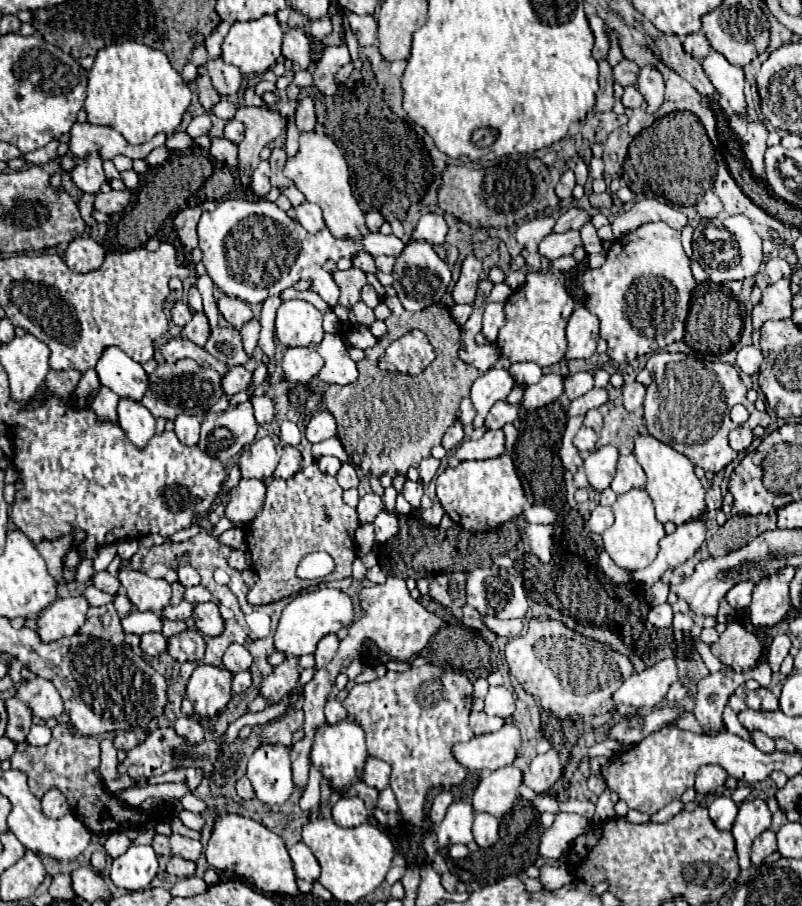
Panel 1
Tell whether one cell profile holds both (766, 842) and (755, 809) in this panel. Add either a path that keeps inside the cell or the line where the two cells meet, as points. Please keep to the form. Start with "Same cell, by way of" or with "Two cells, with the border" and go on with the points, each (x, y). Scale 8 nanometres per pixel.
Two cells, with the border (752, 866), (751, 849), (754, 840), (762, 832), (764, 832), (764, 830), (769, 830)

